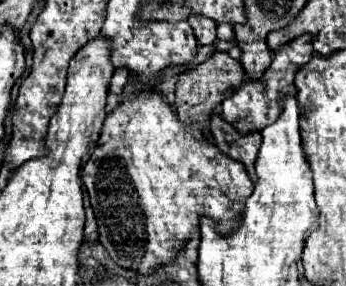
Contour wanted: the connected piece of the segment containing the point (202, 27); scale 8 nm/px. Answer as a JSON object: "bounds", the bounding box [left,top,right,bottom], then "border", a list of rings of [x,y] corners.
{"bounds":[187,16,217,44],"border":[[[189,16],[187,20],[195,32],[195,38],[199,40],[199,44],[213,44],[217,40],[217,34],[215,34],[215,22],[205,18],[205,16]]]}

